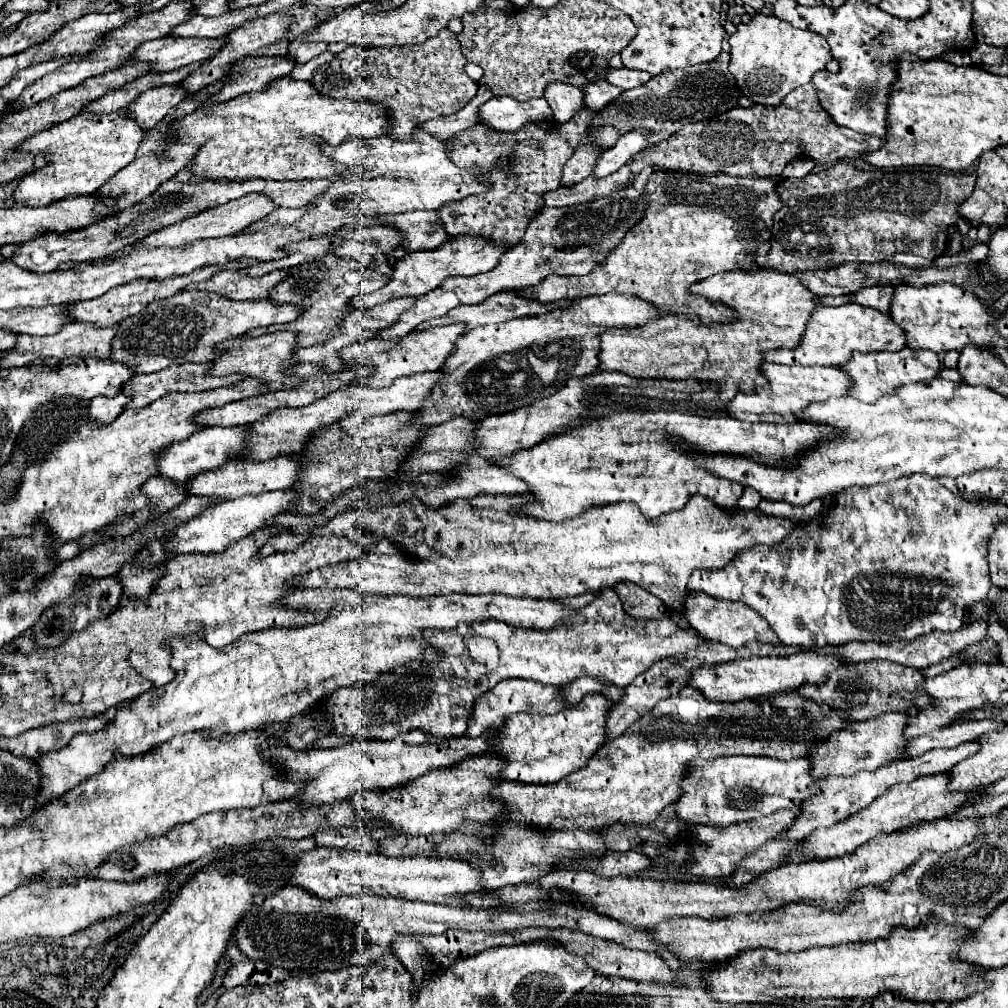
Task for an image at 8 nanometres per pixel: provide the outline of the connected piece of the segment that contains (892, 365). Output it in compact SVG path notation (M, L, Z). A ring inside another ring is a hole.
M900 349L896 353L852 353L852 361L848 365L840 365L844 373L848 373L852 385L848 387L848 395L854 399L860 399L864 403L874 403L878 397L882 397L888 389L896 389L906 383L926 381L938 375L940 371L940 359L932 351L914 351L914 349Z

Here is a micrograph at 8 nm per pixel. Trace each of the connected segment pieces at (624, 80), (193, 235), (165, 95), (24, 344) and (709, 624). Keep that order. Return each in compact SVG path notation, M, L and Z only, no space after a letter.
M608 67L608 77L606 81L620 87L620 89L634 89L634 87L640 87L644 85L646 81L650 79L648 73L644 71L632 71L632 69L626 69L626 67L620 67L620 69L612 69Z
M250 193L246 197L240 197L236 201L230 201L228 205L220 205L214 209L208 209L196 217L184 219L180 223L174 223L170 227L164 227L148 237L144 237L142 241L138 241L138 245L148 245L148 247L160 247L160 245L168 245L168 247L182 247L186 243L198 241L198 239L208 239L208 237L224 237L224 235L232 235L242 231L244 227L248 227L250 223L270 215L276 209L276 205L266 197L266 195L258 195L258 193Z
M176 83L174 85L162 85L162 87L154 87L154 89L144 91L130 105L126 105L124 111L144 131L150 131L160 121L164 121L184 97L186 97L186 93L180 89L180 85L176 85Z
M68 323L64 329L60 329L60 333L54 335L44 335L44 337L36 337L36 335L18 335L14 349L8 351L8 357L4 357L4 369L12 369L12 367L24 367L30 365L32 361L38 359L48 359L48 357L56 357L56 359L68 359L68 357L106 357L110 353L110 343L114 339L114 329L112 327L94 327L94 325L86 325L86 323Z
M688 593L688 601L684 601L684 609L680 615L684 619L688 619L690 627L696 629L696 633L700 633L700 637L704 637L708 641L718 641L718 643L724 643L730 647L740 647L740 645L746 645L752 641L780 645L780 639L776 637L776 633L772 633L772 629L764 621L764 617L760 617L760 613L756 613L754 609L750 609L748 605L738 603L738 601L716 599L706 593Z

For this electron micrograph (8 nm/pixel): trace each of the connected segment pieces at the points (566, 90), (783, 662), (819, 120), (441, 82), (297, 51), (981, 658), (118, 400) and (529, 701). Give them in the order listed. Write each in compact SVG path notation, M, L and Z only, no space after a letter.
M552 83L548 85L548 89L544 89L544 99L548 101L548 105L554 111L554 121L556 123L564 123L568 121L578 109L584 107L584 99L582 99L582 89L576 89L572 85L564 85L564 83Z
M800 651L790 657L752 657L740 661L728 661L720 665L700 665L694 669L686 687L696 687L708 701L716 703L734 703L742 699L752 699L766 693L782 693L798 689L804 683L820 683L824 677L840 667L842 661L832 655L816 655L814 651Z
M812 83L794 89L784 97L784 101L778 107L768 105L752 105L748 109L734 107L726 113L704 119L692 125L684 125L680 133L674 133L670 139L656 143L644 153L636 155L632 161L628 161L620 171L604 177L594 179L588 177L582 183L576 183L572 187L560 187L552 193L544 195L546 207L566 207L566 205L578 205L588 203L600 195L612 195L620 189L620 185L626 185L632 175L638 175L646 165L652 165L654 169L668 169L668 171L688 171L698 175L736 175L736 177L776 177L782 173L788 161L798 157L812 157L820 165L834 165L840 159L854 159L862 153L868 153L874 149L874 137L860 135L852 129L844 129L836 125L824 109L820 109L820 101L816 97L816 89Z
M442 29L436 37L428 37L414 45L350 45L330 63L320 65L314 71L310 85L320 95L328 95L332 99L372 101L384 105L386 117L392 125L388 137L394 141L410 141L418 123L440 115L454 115L476 95L478 83L466 75L464 65L466 57L460 51L456 33Z
M296 39L288 47L288 57L294 59L294 63L306 63L312 57L324 53L328 43L304 43L302 39Z
M990 637L982 639L980 643L968 645L964 651L960 651L960 655L964 655L964 663L992 663L992 661L1000 661L1000 649L998 649L996 641L992 641Z
M122 393L116 397L94 397L90 399L90 405L88 405L88 419L100 425L110 423L114 417L118 417L124 411L126 403L128 403L128 397Z
M506 679L506 681L500 681L494 689L476 697L472 713L468 717L468 729L466 729L464 735L466 737L480 737L488 729L500 727L504 717L508 717L512 713L554 715L562 709L564 709L564 701L560 699L560 689L558 687L546 687L546 685L540 685L536 681L528 681L528 679Z

